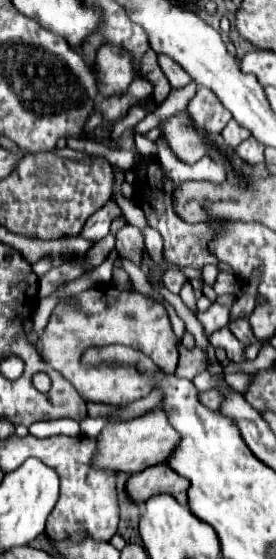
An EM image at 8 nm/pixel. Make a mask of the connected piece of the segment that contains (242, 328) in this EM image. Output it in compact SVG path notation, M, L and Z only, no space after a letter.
M232 318L230 322L228 322L228 328L230 328L230 332L242 342L242 344L254 344L256 342L256 338L254 338L254 334L252 334L252 330L250 330L250 324L248 324L248 320L246 318Z

